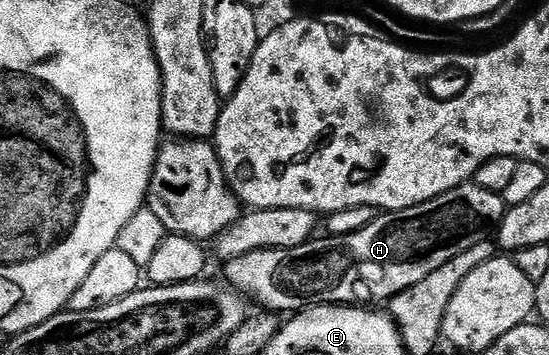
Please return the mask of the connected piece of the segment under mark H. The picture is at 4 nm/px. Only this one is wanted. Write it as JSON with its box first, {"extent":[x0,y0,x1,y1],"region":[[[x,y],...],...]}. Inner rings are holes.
{"extent":[224,182,507,314],"region":[[[466,182],[419,206],[411,206],[402,212],[379,214],[370,224],[363,226],[363,230],[355,230],[355,234],[322,235],[321,240],[311,238],[299,246],[264,248],[243,254],[224,265],[224,279],[228,287],[250,301],[258,300],[262,309],[277,314],[293,314],[314,305],[377,306],[380,300],[388,302],[403,290],[414,288],[427,278],[427,274],[439,270],[443,262],[451,262],[455,254],[463,254],[463,250],[471,250],[471,246],[489,240],[496,233],[506,211],[507,205],[501,193],[483,190],[475,183]]]}

